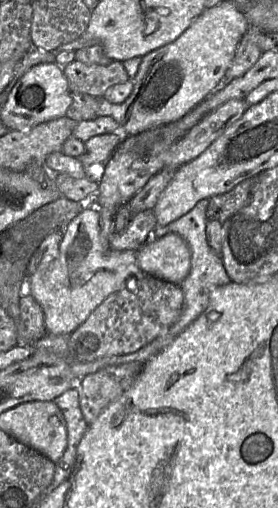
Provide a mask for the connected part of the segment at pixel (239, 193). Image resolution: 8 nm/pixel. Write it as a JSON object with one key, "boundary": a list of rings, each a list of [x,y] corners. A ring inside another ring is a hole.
{"boundary":[[[247,178],[230,191],[209,198],[207,218],[223,223],[233,216],[249,203],[253,184],[254,178]]]}

